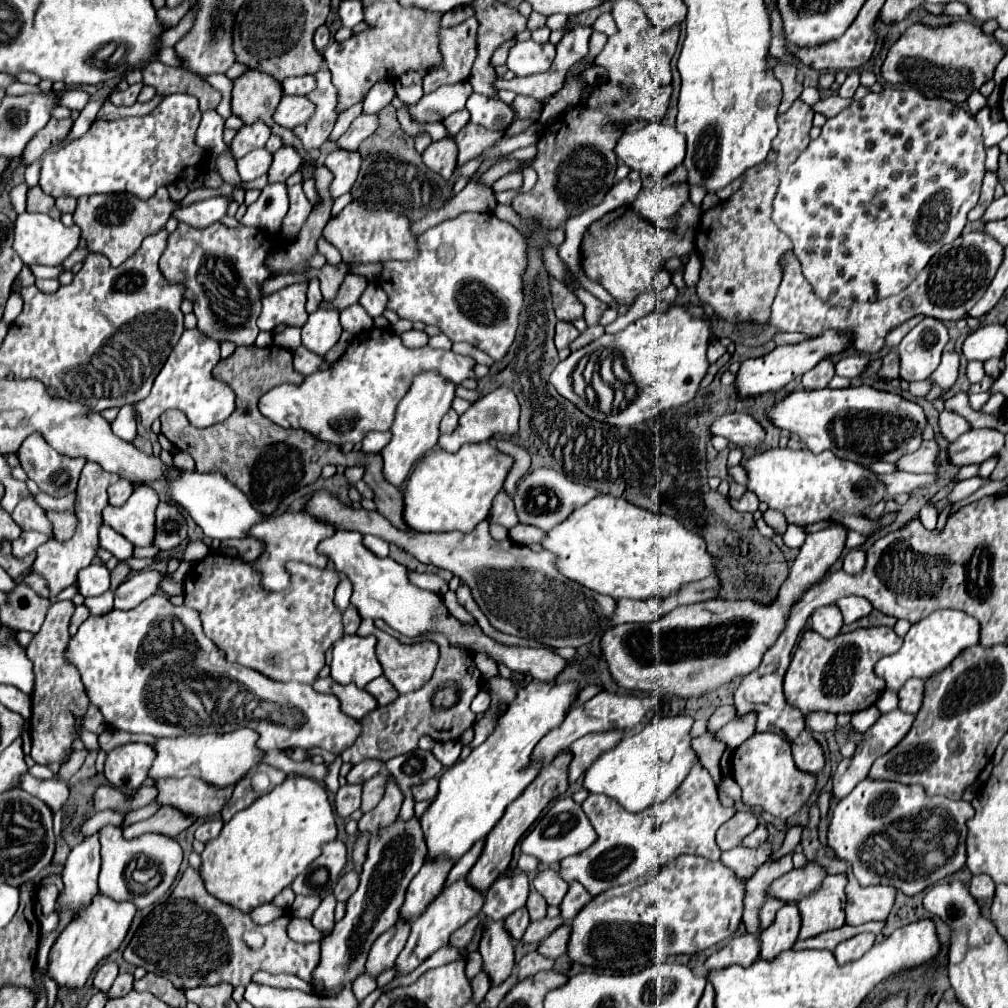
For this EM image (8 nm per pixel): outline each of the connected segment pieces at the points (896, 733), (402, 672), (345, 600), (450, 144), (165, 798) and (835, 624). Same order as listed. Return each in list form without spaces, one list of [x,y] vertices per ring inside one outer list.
[[[893,710],[889,714],[883,714],[863,736],[863,740],[857,744],[857,750],[853,754],[851,760],[841,760],[839,766],[837,766],[837,772],[835,772],[835,778],[833,778],[833,796],[835,798],[843,798],[851,792],[851,788],[855,784],[859,784],[859,780],[865,780],[873,762],[887,754],[891,748],[895,748],[895,744],[899,744],[899,740],[903,740],[903,736],[907,736],[907,732],[911,730],[911,724],[915,722],[915,716],[907,714],[907,712],[901,712],[901,710]]]
[[[363,620],[359,630],[357,630],[359,636],[367,636],[367,634],[373,634],[377,636],[377,658],[383,666],[383,676],[401,692],[401,694],[407,694],[407,692],[415,692],[419,690],[423,684],[427,684],[427,680],[431,678],[435,666],[437,666],[437,658],[439,658],[439,646],[431,640],[423,640],[423,642],[415,642],[411,646],[403,646],[399,640],[391,638],[389,634],[381,632],[373,620]]]
[[[341,578],[335,590],[335,606],[339,608],[339,612],[345,612],[345,608],[349,606],[349,598],[351,598],[351,582],[347,578]]]
[[[445,136],[441,140],[431,142],[425,152],[423,152],[423,162],[437,174],[441,174],[443,178],[451,178],[457,164],[455,164],[455,156],[457,156],[457,148],[455,148],[455,140],[451,136]]]
[[[193,776],[181,780],[175,778],[155,780],[155,788],[159,792],[159,796],[155,798],[159,806],[173,806],[179,808],[181,812],[187,812],[187,816],[203,820],[215,818],[231,798],[231,788],[217,790]]]
[[[829,604],[829,606],[823,606],[823,608],[817,608],[811,616],[811,628],[815,632],[819,632],[823,638],[833,638],[841,632],[841,626],[843,626],[843,616],[839,612],[839,606],[837,604]]]

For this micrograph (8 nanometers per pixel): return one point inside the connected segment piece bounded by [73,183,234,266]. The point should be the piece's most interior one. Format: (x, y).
(114, 224)

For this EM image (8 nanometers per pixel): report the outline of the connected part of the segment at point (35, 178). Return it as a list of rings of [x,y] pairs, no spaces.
[[[43,154],[43,156],[41,156],[37,161],[26,167],[24,178],[29,188],[38,185],[40,177],[40,164],[45,156],[47,156],[47,154]]]

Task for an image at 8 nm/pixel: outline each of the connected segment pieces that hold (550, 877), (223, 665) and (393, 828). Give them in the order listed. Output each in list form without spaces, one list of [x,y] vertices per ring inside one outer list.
[[[543,868],[535,880],[533,886],[537,888],[537,892],[543,894],[543,898],[547,900],[547,904],[561,904],[563,896],[567,894],[569,884],[557,874],[557,868]]]
[[[153,594],[147,600],[143,600],[139,606],[131,608],[131,610],[117,610],[113,608],[107,614],[101,616],[89,616],[77,630],[75,636],[71,636],[67,648],[65,648],[65,660],[75,666],[81,674],[81,680],[85,684],[85,692],[91,700],[93,706],[97,706],[105,718],[105,722],[111,728],[117,730],[125,730],[125,732],[133,732],[133,734],[153,734],[157,738],[165,738],[165,736],[187,736],[187,734],[207,734],[207,732],[233,732],[237,728],[253,728],[255,732],[259,732],[259,740],[257,746],[261,750],[285,750],[285,748],[293,748],[293,746],[301,746],[301,748],[323,748],[329,750],[333,754],[341,754],[343,748],[349,748],[351,744],[355,744],[359,732],[361,732],[361,722],[347,716],[341,710],[339,700],[333,694],[321,694],[315,692],[309,684],[299,684],[299,682],[277,682],[271,680],[267,676],[263,676],[261,672],[255,672],[253,668],[243,668],[241,664],[231,664],[227,662],[227,658],[223,656],[223,652],[219,652],[219,648],[215,648],[215,644],[205,636],[201,620],[199,620],[199,612],[195,612],[193,608],[187,606],[173,606],[169,602],[169,598],[165,594]]]
[[[417,818],[409,822],[397,820],[389,828],[383,828],[377,838],[369,840],[361,882],[357,892],[347,900],[347,914],[335,924],[333,932],[321,940],[321,964],[315,968],[311,978],[311,988],[317,996],[337,996],[347,984],[351,984],[357,976],[365,972],[367,954],[373,942],[397,922],[405,890],[413,876],[425,864],[425,856],[427,848]]]

